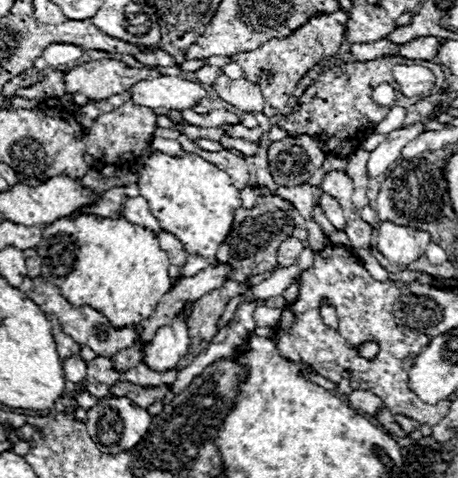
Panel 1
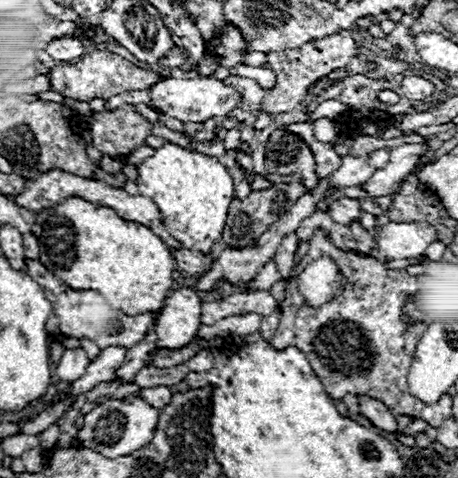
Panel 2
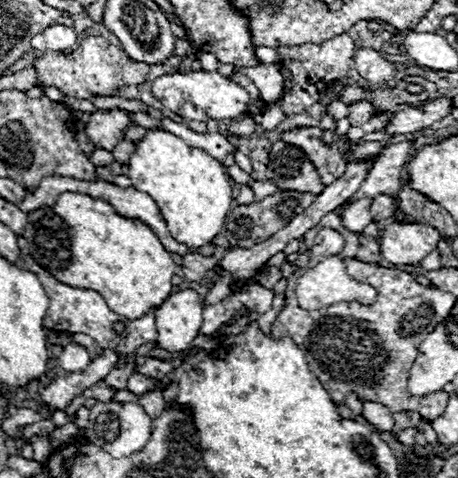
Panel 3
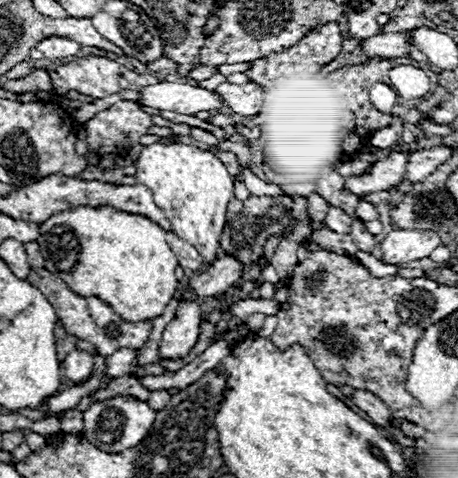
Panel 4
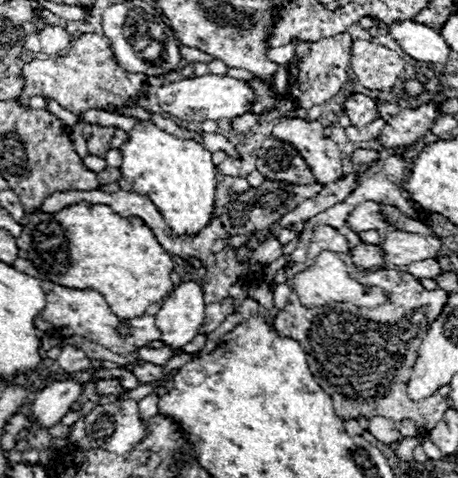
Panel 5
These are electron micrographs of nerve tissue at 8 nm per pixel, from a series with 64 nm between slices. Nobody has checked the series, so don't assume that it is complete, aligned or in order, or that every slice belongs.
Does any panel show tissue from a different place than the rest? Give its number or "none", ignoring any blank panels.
none

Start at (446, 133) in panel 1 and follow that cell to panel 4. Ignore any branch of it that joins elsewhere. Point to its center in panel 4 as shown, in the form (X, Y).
(421, 163)

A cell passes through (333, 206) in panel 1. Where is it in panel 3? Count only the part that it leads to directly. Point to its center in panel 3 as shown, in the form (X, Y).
(358, 217)

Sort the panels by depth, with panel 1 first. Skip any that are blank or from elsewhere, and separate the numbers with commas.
1, 4, 2, 3, 5

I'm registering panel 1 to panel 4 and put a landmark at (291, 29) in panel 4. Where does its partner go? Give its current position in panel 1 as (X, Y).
(290, 23)

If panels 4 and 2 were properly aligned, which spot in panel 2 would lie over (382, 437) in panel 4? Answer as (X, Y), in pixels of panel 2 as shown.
(381, 437)

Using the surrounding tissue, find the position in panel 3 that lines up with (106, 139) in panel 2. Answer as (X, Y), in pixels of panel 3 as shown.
(101, 134)

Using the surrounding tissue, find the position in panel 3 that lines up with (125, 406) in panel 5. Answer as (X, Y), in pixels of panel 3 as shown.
(129, 408)

